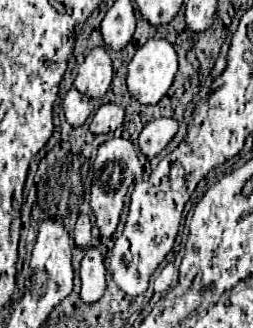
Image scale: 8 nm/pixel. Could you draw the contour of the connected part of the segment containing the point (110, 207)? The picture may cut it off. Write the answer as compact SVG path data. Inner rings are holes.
M114 137L114 139L108 139L106 143L102 143L98 149L98 155L94 159L92 171L94 171L92 199L90 199L92 213L96 217L96 225L100 227L100 233L104 237L110 237L120 223L120 215L124 209L124 197L128 193L128 187L134 183L136 171L140 171L140 161L138 161L138 155L136 155L132 141L124 139L124 137Z

